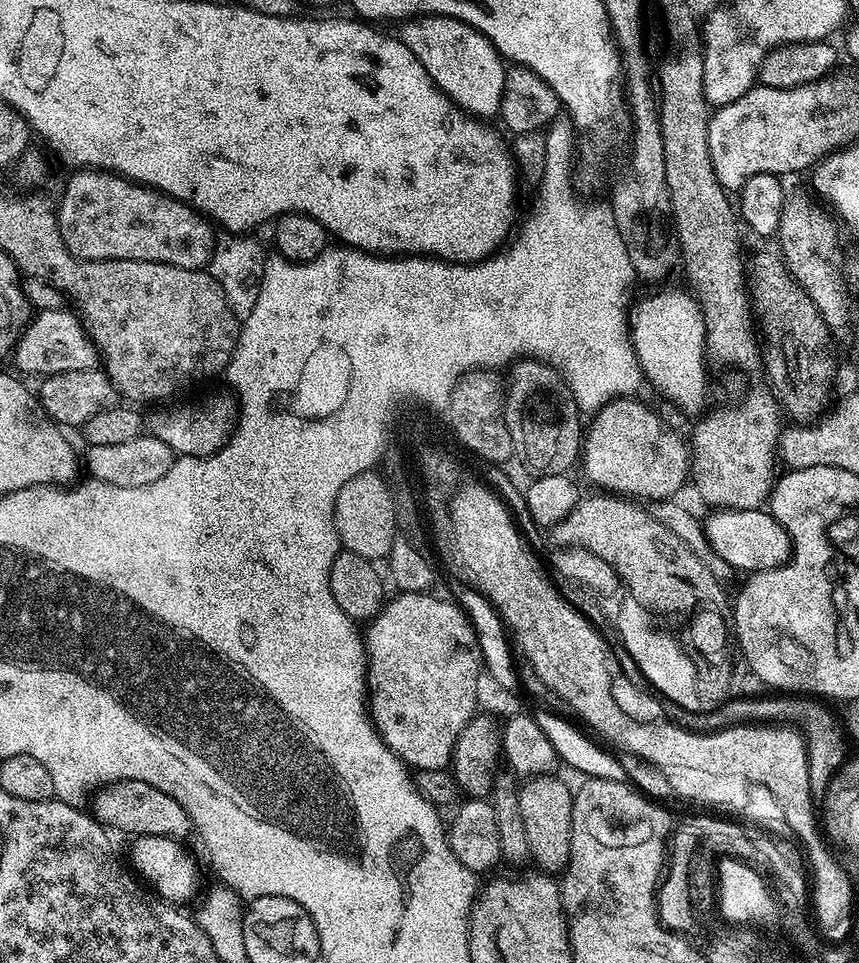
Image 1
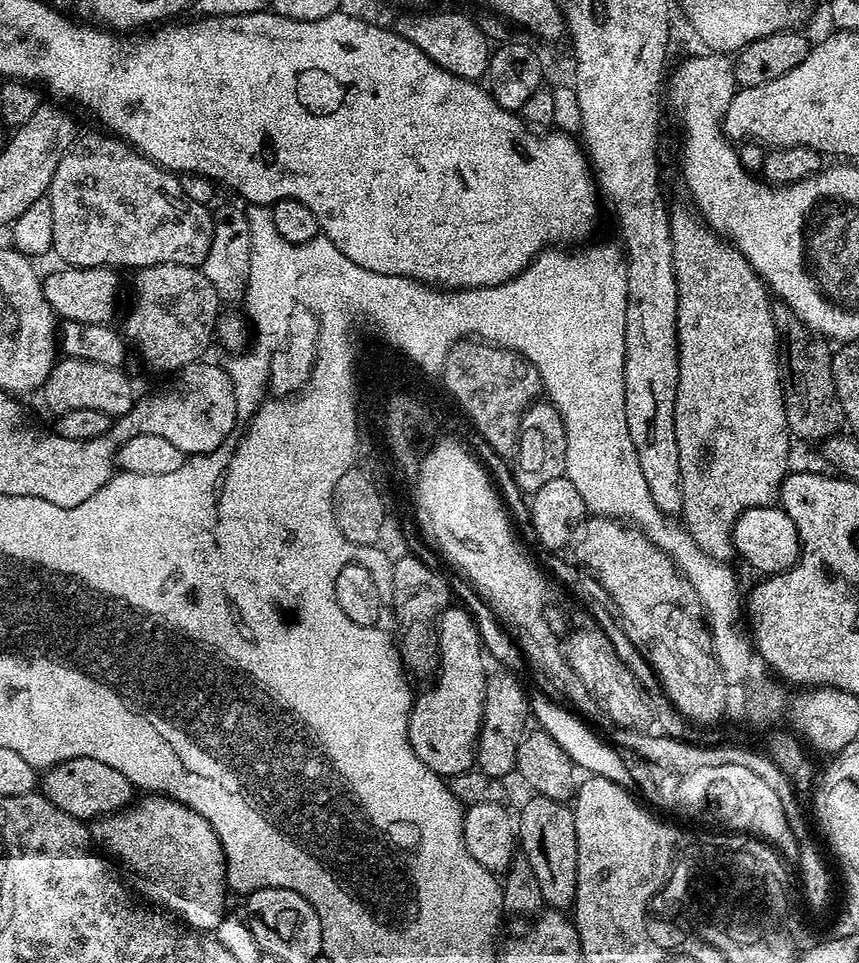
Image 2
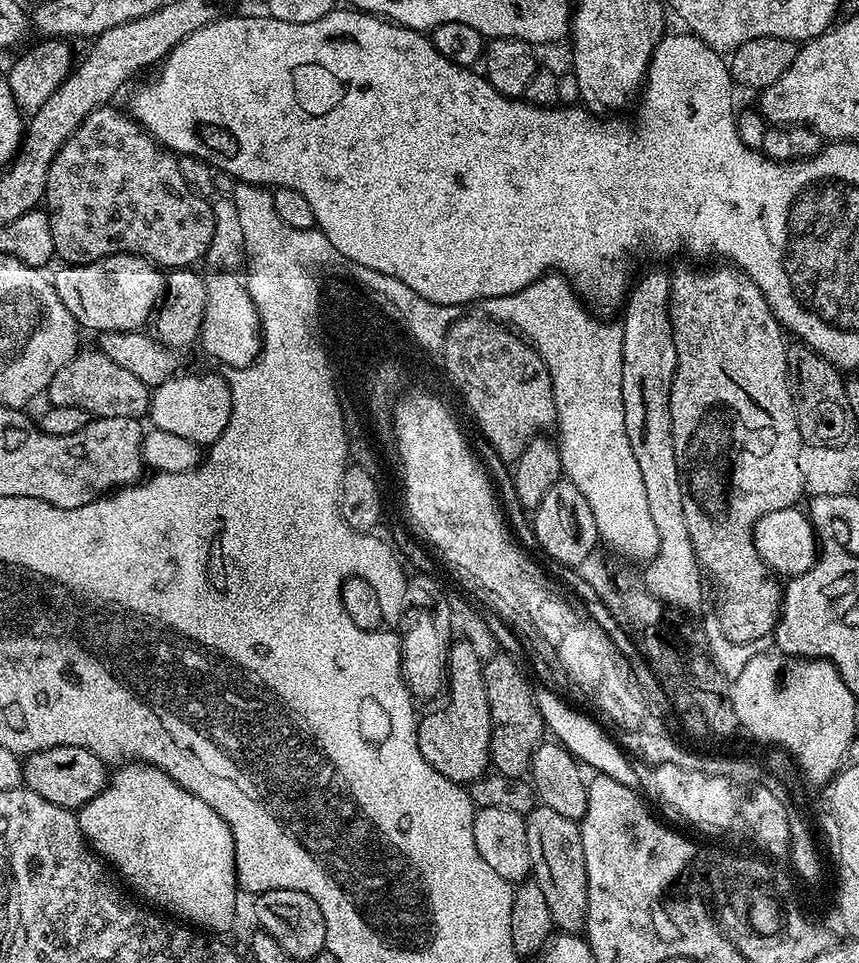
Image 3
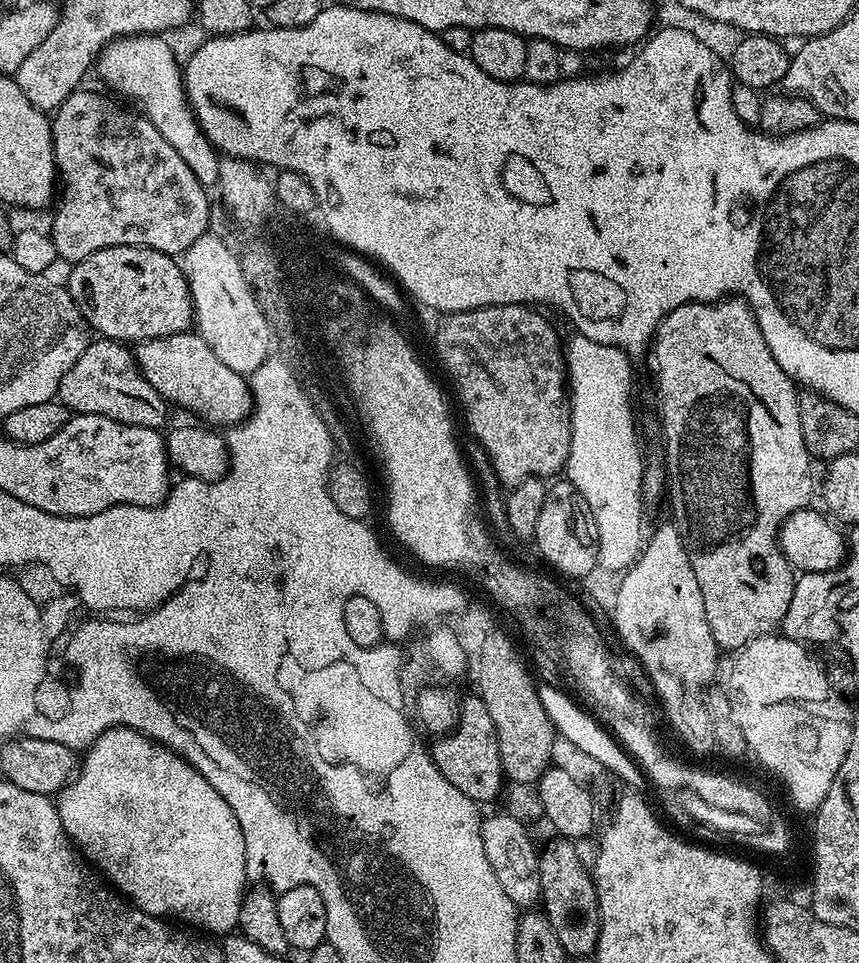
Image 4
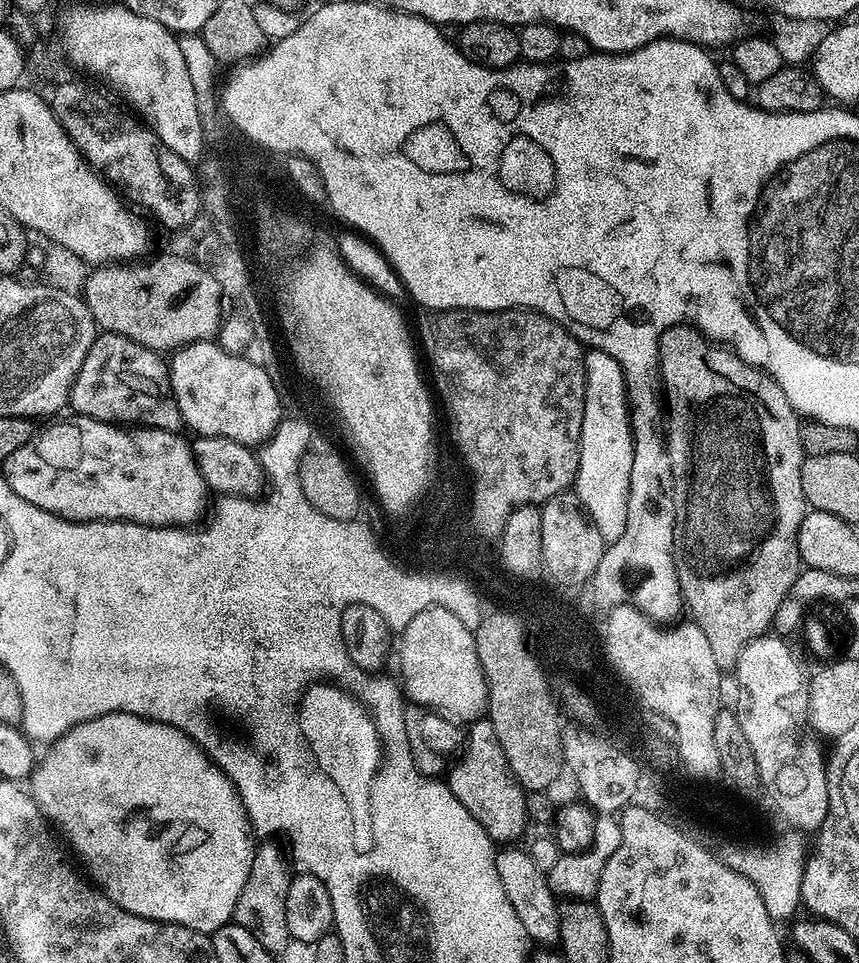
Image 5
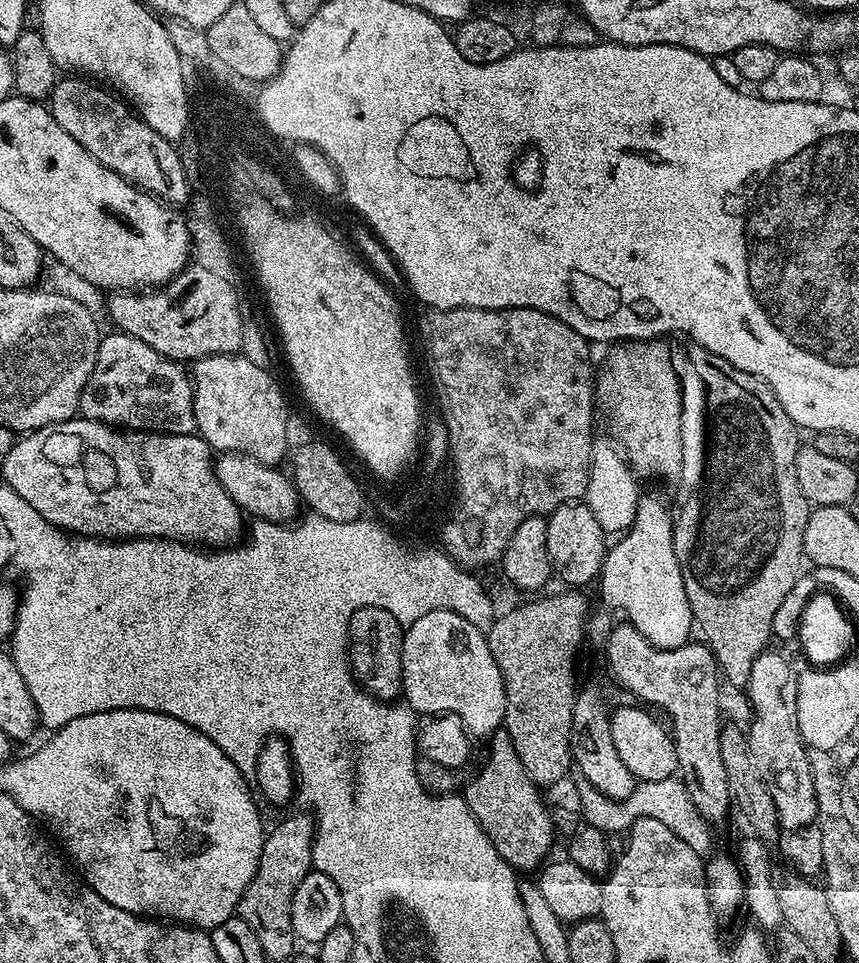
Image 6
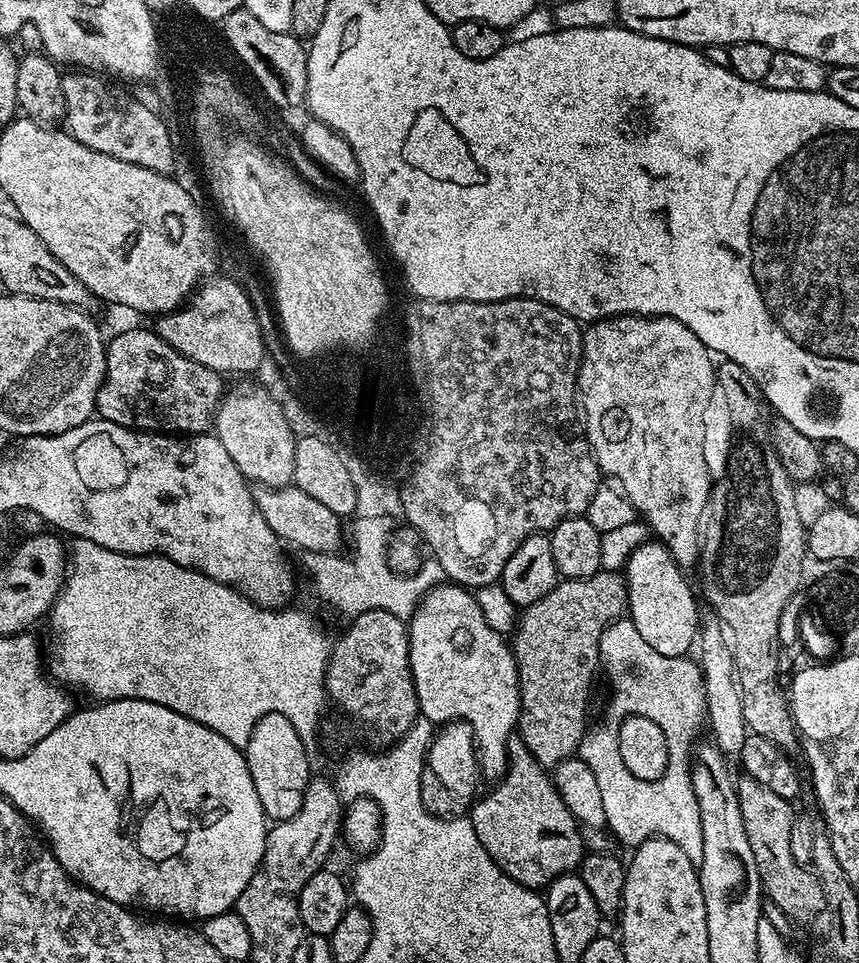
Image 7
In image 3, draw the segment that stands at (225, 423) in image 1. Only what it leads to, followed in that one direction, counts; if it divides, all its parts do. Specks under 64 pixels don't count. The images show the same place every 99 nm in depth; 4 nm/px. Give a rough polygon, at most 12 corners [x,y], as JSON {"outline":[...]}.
{"outline":[[177,374],[157,385],[155,428],[210,446],[232,413],[221,374]]}

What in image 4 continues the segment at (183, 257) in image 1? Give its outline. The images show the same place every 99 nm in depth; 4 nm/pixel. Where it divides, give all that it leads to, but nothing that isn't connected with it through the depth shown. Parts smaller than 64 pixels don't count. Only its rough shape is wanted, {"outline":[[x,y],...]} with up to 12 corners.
{"outline":[[72,92],[51,117],[59,259],[173,258],[209,189],[139,111]]}

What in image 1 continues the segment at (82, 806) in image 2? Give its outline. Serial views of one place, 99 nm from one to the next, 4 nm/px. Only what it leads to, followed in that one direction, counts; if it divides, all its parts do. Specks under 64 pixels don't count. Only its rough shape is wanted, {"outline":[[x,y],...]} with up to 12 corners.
{"outline":[[141,780],[105,783],[91,815],[137,836],[184,838],[192,819]]}

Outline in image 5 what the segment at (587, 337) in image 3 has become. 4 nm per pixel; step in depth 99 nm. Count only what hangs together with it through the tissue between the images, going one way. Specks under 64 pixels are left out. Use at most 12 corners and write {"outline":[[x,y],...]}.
{"outline":[[585,355],[574,491],[605,545],[626,530],[634,462],[629,389]]}

